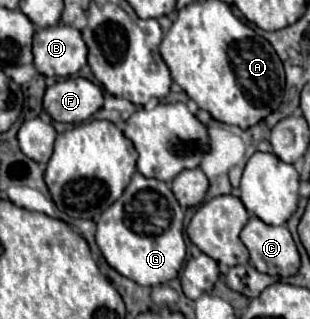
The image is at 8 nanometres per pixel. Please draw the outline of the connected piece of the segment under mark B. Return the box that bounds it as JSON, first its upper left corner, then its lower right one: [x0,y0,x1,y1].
[34,24,88,76]

